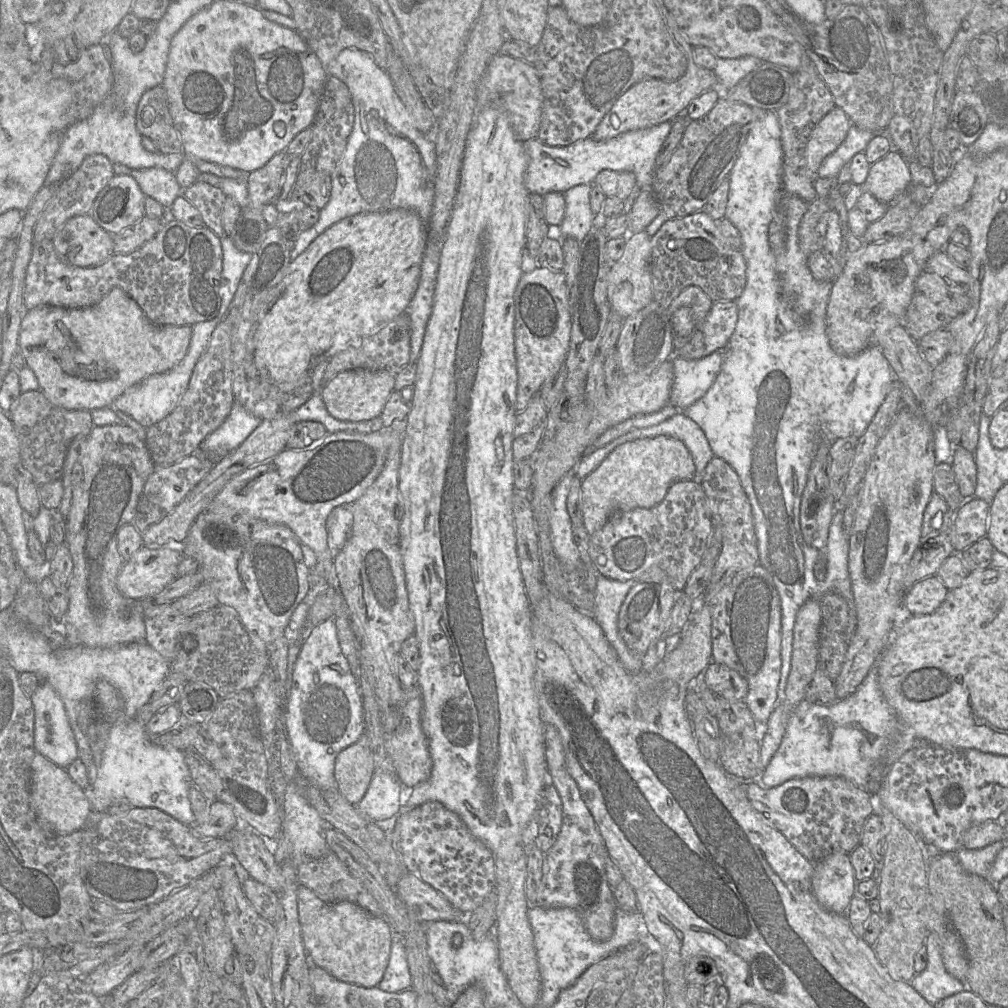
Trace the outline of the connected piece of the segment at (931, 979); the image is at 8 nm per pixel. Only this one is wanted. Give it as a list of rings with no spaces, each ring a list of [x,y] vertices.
[[[928,933],[924,946],[927,949],[927,966],[912,978],[912,987],[930,1004],[968,989],[966,983],[950,975],[944,966],[938,936]]]

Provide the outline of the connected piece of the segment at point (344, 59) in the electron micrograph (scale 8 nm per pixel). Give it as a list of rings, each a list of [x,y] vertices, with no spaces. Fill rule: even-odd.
[[[345,48],[340,51],[337,57],[330,62],[327,72],[347,85],[353,100],[354,126],[344,154],[331,175],[330,199],[320,209],[318,221],[311,228],[300,231],[290,252],[291,261],[306,250],[316,237],[347,217],[364,212],[406,209],[416,213],[425,224],[428,224],[433,208],[436,179],[434,139],[417,130],[387,72],[375,63],[369,53],[358,48]]]

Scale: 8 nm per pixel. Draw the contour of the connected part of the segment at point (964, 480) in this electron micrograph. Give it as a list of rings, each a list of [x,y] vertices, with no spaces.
[[[958,444],[954,448],[951,464],[963,498],[966,500],[974,497],[977,480],[975,454]]]

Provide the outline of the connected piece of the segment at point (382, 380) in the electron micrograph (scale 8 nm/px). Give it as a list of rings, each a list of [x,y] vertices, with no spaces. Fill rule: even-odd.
[[[353,369],[340,372],[321,391],[330,415],[341,421],[359,422],[379,417],[395,391],[395,375],[385,371]]]

